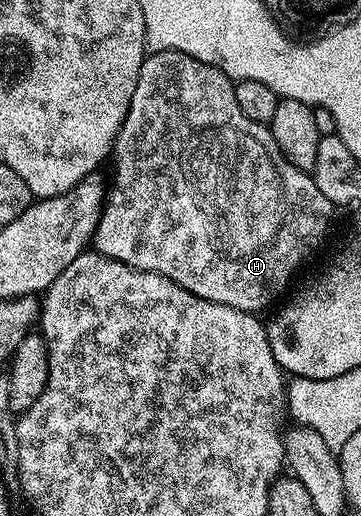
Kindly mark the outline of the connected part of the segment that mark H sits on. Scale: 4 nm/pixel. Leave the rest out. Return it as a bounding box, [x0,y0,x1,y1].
[91,52,335,314]

